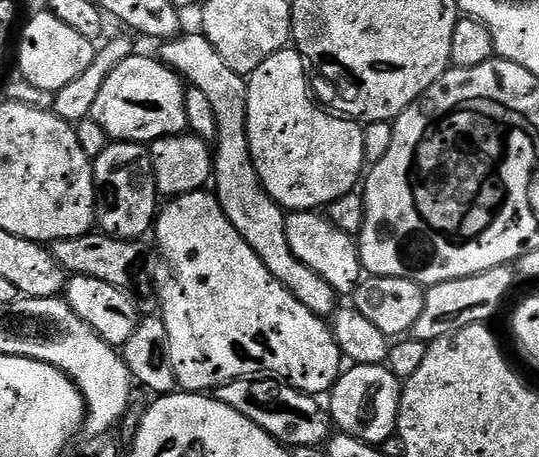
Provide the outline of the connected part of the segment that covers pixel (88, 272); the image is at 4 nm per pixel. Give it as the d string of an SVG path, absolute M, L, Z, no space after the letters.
M91 233L56 241L49 244L49 248L63 271L70 275L96 277L96 281L108 281L108 285L121 287L130 296L130 300L137 303L139 312L147 316L155 314L159 302L151 268L146 268L146 255L142 252L142 245L133 239L113 239L110 235Z

